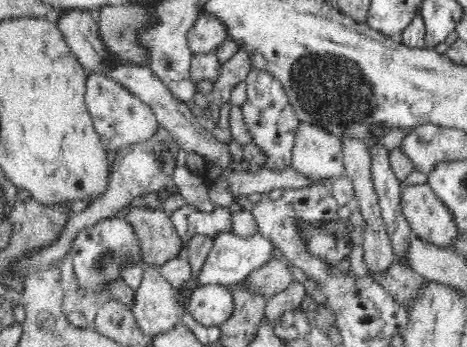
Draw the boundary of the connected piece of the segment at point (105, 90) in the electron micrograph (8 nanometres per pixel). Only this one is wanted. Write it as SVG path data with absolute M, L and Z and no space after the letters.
M88 73L85 102L90 116L92 116L94 129L98 132L106 151L116 152L130 144L143 142L154 135L159 128L156 114L152 108L107 74Z

